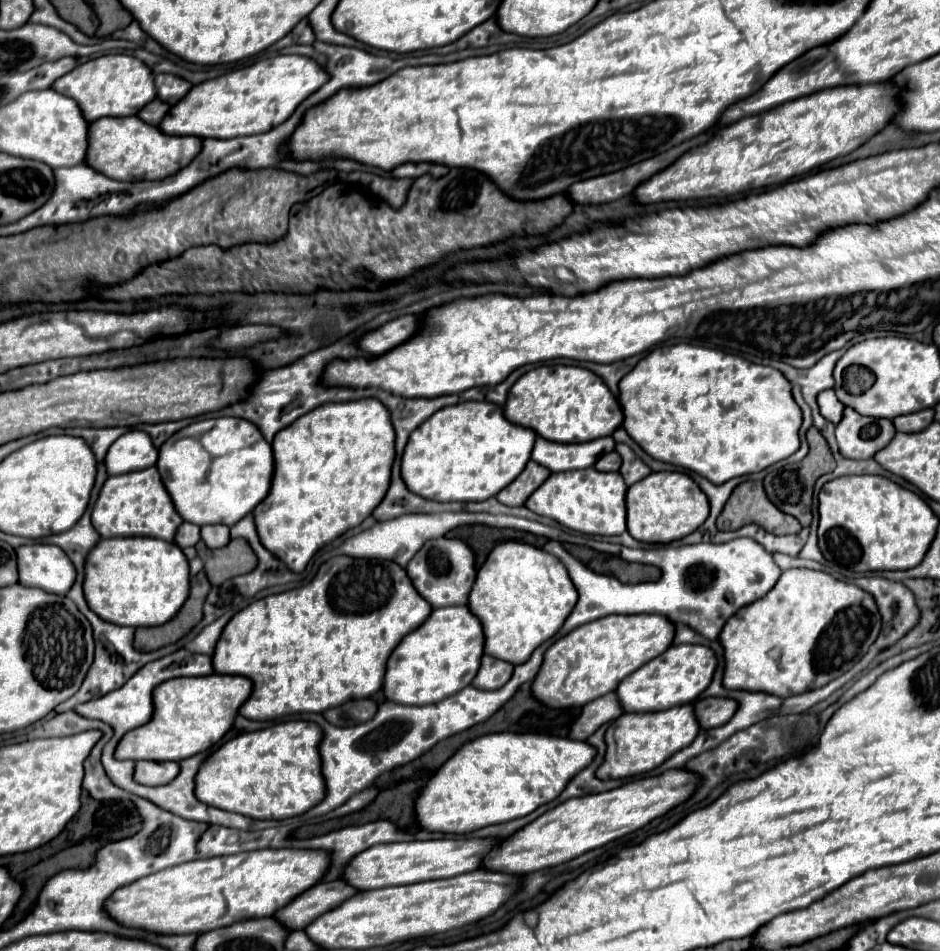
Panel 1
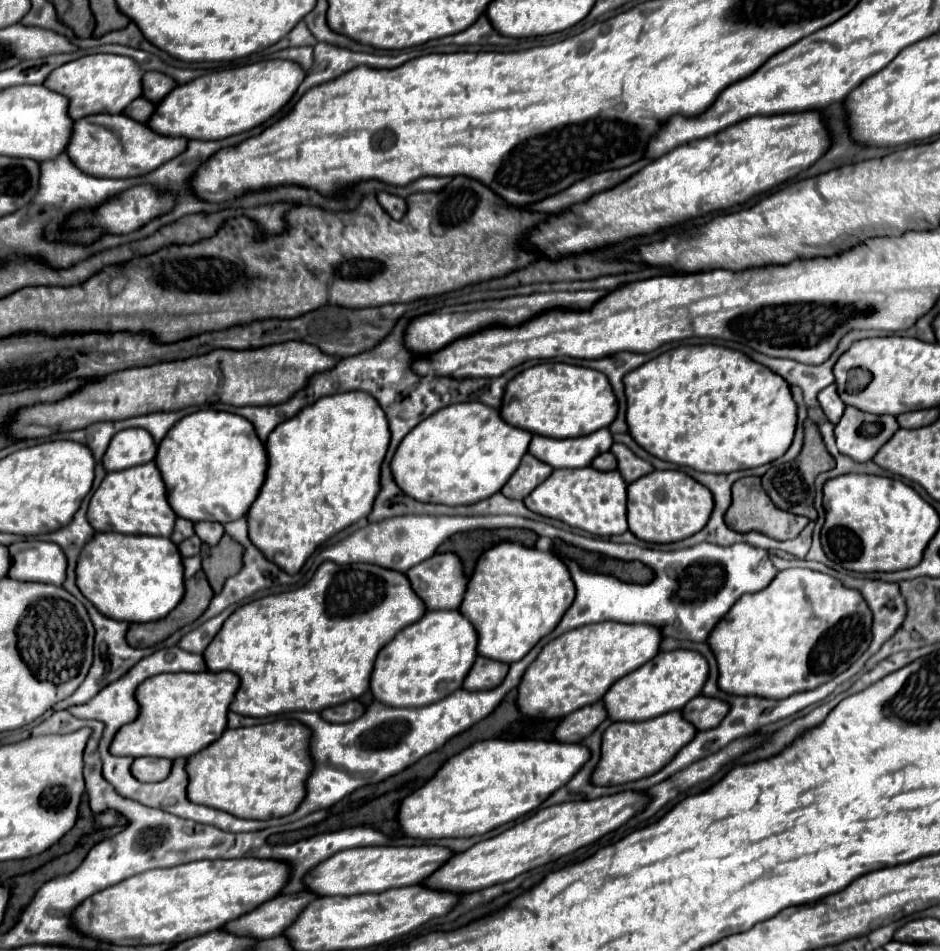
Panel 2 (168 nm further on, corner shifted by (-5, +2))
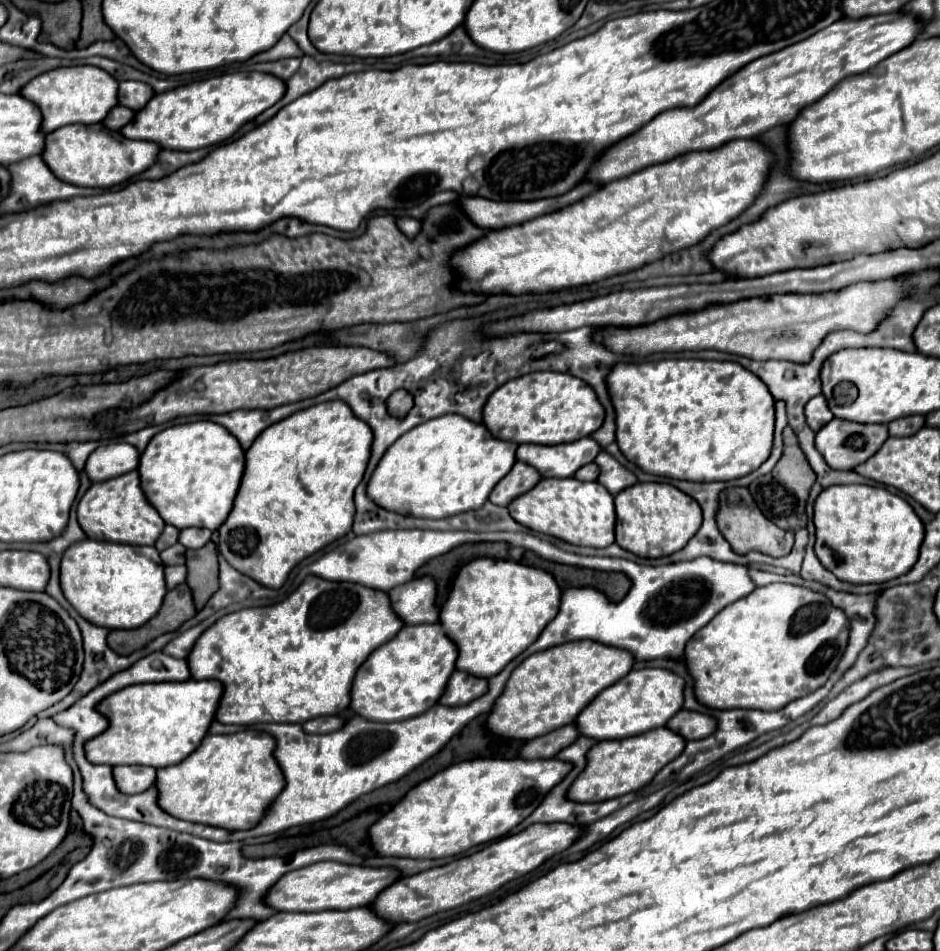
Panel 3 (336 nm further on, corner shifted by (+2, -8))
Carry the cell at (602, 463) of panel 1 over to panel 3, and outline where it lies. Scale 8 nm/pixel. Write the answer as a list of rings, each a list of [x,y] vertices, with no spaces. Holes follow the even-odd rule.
[[[592,462],[592,464],[586,464],[582,466],[576,474],[574,474],[576,480],[584,480],[584,482],[594,482],[598,478],[598,466]]]

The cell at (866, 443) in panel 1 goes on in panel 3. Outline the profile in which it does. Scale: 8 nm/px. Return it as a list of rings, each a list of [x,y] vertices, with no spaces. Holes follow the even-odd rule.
[[[832,418],[818,434],[816,434],[816,450],[824,456],[826,464],[836,470],[854,470],[858,464],[866,462],[876,450],[886,442],[888,428],[884,424],[858,424],[840,418]]]

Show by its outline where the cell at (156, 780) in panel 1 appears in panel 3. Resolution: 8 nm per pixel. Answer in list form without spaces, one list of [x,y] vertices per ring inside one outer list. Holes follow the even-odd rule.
[[[116,766],[112,770],[116,788],[124,794],[140,794],[154,786],[156,770],[152,766]]]

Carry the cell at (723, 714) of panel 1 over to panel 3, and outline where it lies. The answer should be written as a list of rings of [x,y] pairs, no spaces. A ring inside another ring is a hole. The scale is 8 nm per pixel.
[[[680,710],[676,716],[672,716],[668,720],[666,728],[680,734],[686,742],[688,740],[702,740],[716,730],[716,720],[712,716],[706,716],[700,712]]]

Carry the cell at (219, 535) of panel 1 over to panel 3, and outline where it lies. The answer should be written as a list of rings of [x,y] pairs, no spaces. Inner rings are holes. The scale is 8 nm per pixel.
[[[184,528],[180,530],[180,544],[184,544],[186,548],[200,548],[210,540],[212,532],[208,528]]]

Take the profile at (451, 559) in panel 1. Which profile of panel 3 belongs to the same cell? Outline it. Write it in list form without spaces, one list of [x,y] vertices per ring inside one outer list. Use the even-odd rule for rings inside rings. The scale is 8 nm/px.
[[[430,576],[410,580],[404,586],[392,588],[388,592],[392,610],[404,624],[420,624],[420,622],[438,622],[436,600],[436,584]]]

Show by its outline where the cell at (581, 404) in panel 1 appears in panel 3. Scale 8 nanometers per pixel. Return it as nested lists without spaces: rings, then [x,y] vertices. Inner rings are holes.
[[[530,372],[508,380],[490,394],[482,412],[482,424],[494,438],[524,444],[562,444],[590,436],[604,422],[604,408],[596,392],[572,374]]]

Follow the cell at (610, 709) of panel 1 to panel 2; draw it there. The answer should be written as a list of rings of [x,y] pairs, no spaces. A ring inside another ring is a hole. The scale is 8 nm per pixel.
[[[603,700],[579,708],[577,712],[563,718],[563,722],[555,728],[555,738],[559,742],[583,742],[603,720],[607,718],[607,710]]]

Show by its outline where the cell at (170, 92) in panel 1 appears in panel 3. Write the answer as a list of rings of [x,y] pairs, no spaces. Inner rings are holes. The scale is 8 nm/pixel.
[[[120,82],[118,84],[118,104],[130,110],[140,110],[154,96],[154,90],[144,82]]]

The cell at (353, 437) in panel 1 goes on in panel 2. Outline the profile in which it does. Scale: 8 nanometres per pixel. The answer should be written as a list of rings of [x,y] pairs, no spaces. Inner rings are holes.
[[[367,392],[325,396],[323,400],[311,404],[311,408],[303,408],[295,420],[279,424],[265,444],[269,456],[265,484],[259,492],[259,498],[247,512],[251,542],[287,574],[299,572],[299,568],[321,542],[351,526],[359,518],[371,514],[373,502],[381,490],[381,464],[387,454],[389,440],[391,432],[387,416],[383,408],[379,408],[379,402]]]

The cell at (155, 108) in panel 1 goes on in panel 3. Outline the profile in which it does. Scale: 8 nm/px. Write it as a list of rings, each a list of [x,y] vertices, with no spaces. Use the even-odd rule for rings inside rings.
[[[114,106],[110,112],[108,112],[108,116],[102,120],[102,124],[108,128],[108,130],[120,130],[122,126],[126,126],[130,120],[132,120],[132,116],[134,116],[134,112],[132,110],[128,110],[128,108],[124,108],[124,106]]]

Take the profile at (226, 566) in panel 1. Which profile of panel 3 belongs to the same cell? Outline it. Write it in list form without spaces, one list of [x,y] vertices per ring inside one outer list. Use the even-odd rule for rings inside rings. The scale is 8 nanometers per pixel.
[[[212,542],[204,544],[198,550],[188,550],[186,554],[188,568],[188,586],[194,596],[196,610],[202,610],[208,598],[218,590],[218,554]]]

